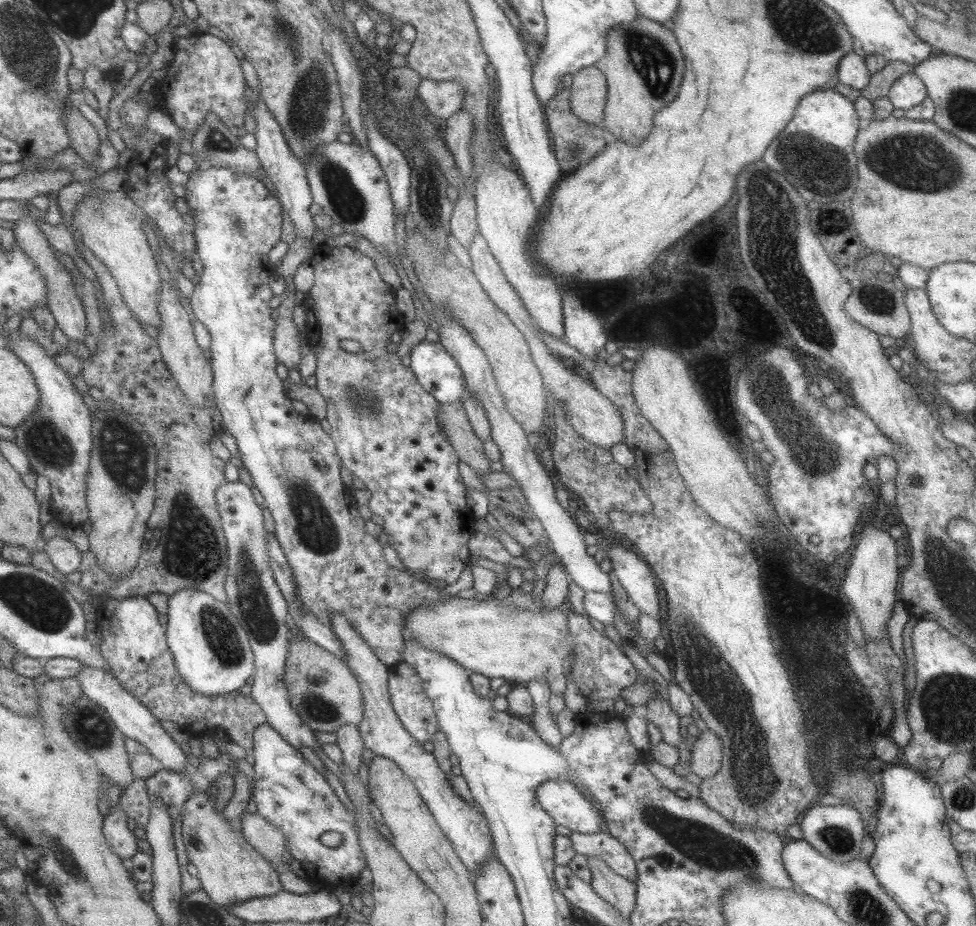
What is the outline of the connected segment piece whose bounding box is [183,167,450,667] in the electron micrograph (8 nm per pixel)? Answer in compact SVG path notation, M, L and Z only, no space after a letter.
M195 167L183 186L189 211L192 211L189 214L194 217L187 219L193 226L198 259L204 265L201 280L192 293L191 307L211 335L214 402L222 416L222 429L228 430L236 439L243 466L252 476L254 485L265 498L265 506L274 517L275 536L295 574L299 599L307 611L328 626L334 613L344 615L384 664L391 667L402 663L405 616L421 604L445 601L450 596L437 591L436 583L416 578L386 561L378 536L366 531L366 521L358 511L353 489L341 480L341 458L331 434L322 429L317 417L294 409L293 400L276 373L274 328L277 322L276 313L269 303L273 296L269 281L275 275L275 268L271 266L268 252L280 242L282 205L260 179L236 174L229 168L210 167L204 170Z

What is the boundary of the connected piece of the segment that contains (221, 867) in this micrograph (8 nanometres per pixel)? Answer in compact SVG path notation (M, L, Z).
M196 789L186 799L182 811L182 836L189 860L199 870L201 888L228 910L234 903L282 892L278 871L216 810L216 801L216 796L206 789Z

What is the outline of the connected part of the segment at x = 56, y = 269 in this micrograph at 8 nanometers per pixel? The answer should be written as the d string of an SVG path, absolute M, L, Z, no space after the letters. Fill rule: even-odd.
M22 200L21 202L24 205L24 216L15 222L16 228L14 228L13 232L16 243L20 245L21 249L26 253L26 256L30 257L36 263L38 271L42 273L43 280L47 282L47 307L53 314L57 326L69 340L84 342L86 330L89 330L89 327L86 323L86 315L84 315L82 301L77 294L75 284L72 283L73 278L62 268L63 265L59 263L54 255L55 248L51 247L48 240L46 240L46 236L44 236L44 232L36 226L30 208L26 206L27 201Z

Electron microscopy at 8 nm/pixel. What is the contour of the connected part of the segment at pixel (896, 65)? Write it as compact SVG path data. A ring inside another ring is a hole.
M887 61L886 66L882 70L871 73L870 82L861 90L861 94L871 101L880 97L886 97L894 81L902 75L912 73L913 70L913 65L903 63L902 61Z

